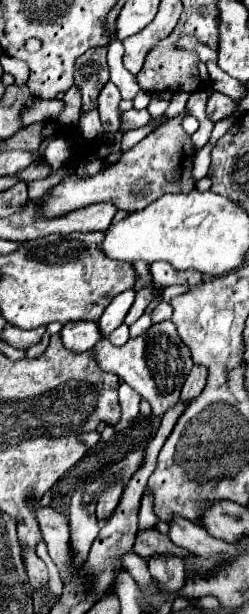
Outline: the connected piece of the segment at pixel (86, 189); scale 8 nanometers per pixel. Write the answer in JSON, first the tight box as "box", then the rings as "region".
{"box":[44,112,194,218],"region":[[[188,112],[178,114],[176,118],[166,120],[160,128],[156,128],[150,136],[138,142],[134,148],[122,154],[122,158],[104,172],[98,172],[90,178],[68,176],[62,184],[50,190],[48,200],[44,202],[44,216],[54,218],[66,214],[76,208],[90,206],[92,202],[112,202],[116,208],[126,212],[136,212],[152,204],[162,194],[188,194],[194,188],[192,180],[192,162],[194,162],[194,146],[190,136],[182,128],[182,118]]]}

